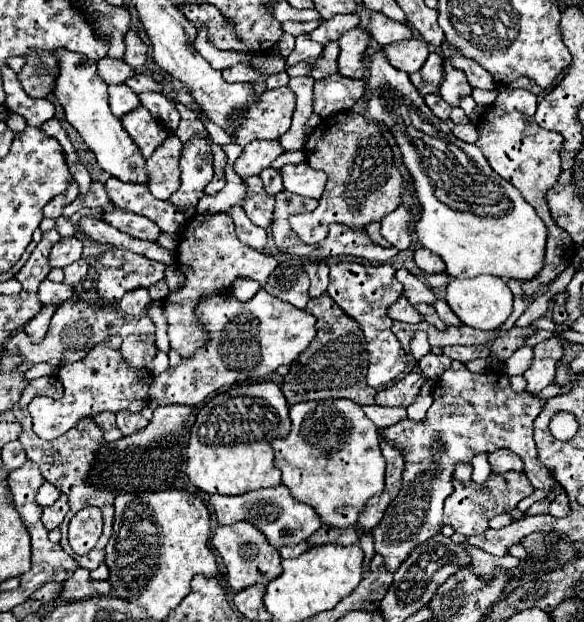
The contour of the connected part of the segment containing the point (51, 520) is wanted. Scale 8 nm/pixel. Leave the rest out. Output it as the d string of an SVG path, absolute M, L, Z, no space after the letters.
M62 494L58 502L54 502L54 504L48 506L48 508L44 508L44 514L42 514L42 522L44 522L44 526L46 526L48 530L58 528L58 526L62 524L64 516L68 514L68 510L70 510L70 506L68 506L68 496Z

